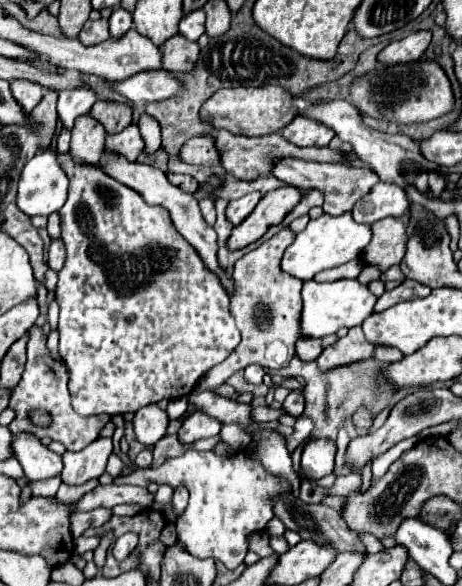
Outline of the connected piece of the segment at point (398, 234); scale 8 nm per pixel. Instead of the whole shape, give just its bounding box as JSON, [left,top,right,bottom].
[360,217,408,273]

